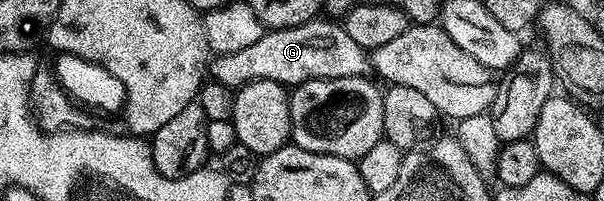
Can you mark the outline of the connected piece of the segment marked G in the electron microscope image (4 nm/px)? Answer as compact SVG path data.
M315 18L307 24L291 28L263 31L262 36L252 42L252 46L236 50L236 54L215 55L208 68L209 75L235 90L253 80L271 80L277 84L297 86L305 80L366 76L367 49L356 46L356 41L342 29L341 23L330 18L322 19Z

